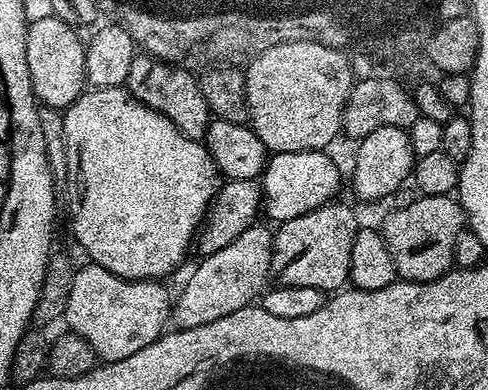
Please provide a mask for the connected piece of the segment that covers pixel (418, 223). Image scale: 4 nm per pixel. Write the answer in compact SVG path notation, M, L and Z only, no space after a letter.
M420 195L405 207L396 207L384 219L382 234L394 257L397 276L409 283L429 283L453 266L454 245L466 229L464 209L452 195Z

